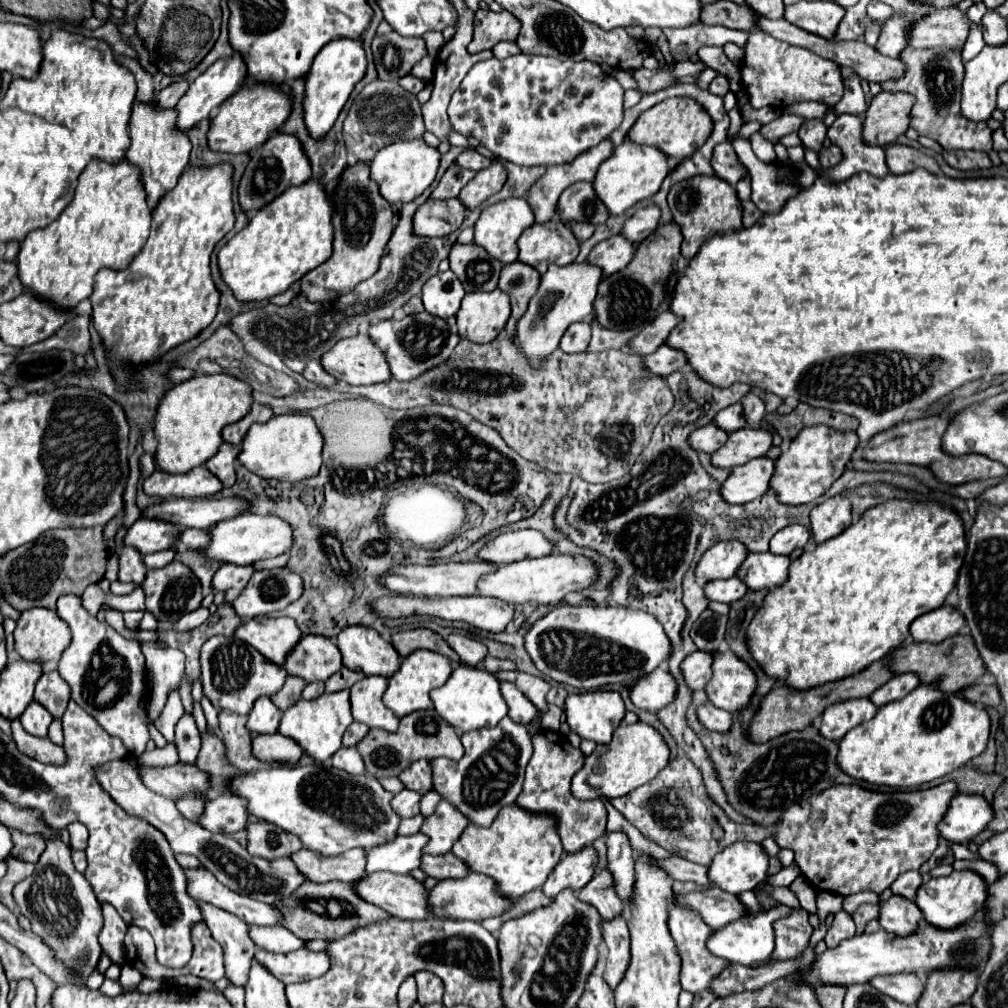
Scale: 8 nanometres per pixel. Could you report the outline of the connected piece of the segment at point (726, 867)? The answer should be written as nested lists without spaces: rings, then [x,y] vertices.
[[[738,841],[712,861],[708,877],[712,877],[712,885],[738,895],[764,883],[768,877],[768,863],[768,853],[762,843]]]

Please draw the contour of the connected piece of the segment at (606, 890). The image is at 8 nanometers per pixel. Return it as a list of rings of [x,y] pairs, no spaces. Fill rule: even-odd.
[[[602,869],[598,875],[594,875],[592,881],[580,889],[578,897],[584,897],[584,901],[596,905],[598,913],[602,913],[602,919],[612,919],[624,909],[624,901],[618,897],[616,883],[608,869]]]

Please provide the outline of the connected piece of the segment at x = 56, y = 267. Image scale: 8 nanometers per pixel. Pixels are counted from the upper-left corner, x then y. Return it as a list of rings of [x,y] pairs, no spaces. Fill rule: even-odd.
[[[92,159],[88,167],[82,171],[82,175],[78,177],[74,199],[62,211],[62,215],[50,225],[46,225],[44,229],[36,229],[28,233],[26,239],[22,241],[20,253],[18,253],[20,281],[24,283],[26,289],[56,303],[58,307],[66,307],[66,309],[76,307],[82,299],[92,295],[94,277],[102,267],[122,269],[134,259],[134,255],[142,249],[144,241],[148,239],[150,221],[152,221],[152,211],[146,203],[140,169],[128,159],[122,159],[118,163],[106,163],[100,159]]]

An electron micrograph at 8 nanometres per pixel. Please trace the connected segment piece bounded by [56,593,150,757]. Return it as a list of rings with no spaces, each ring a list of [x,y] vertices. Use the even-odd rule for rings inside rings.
[[[74,593],[62,595],[58,599],[56,611],[72,631],[72,643],[68,645],[68,649],[64,649],[58,665],[60,675],[72,689],[72,699],[82,709],[86,709],[110,735],[120,737],[124,745],[128,745],[128,751],[132,755],[140,757],[150,739],[150,733],[146,727],[148,713],[146,713],[146,707],[140,707],[148,687],[148,675],[144,669],[144,655],[140,651],[140,643],[124,639],[112,625],[108,625],[106,621],[98,621],[94,615],[90,615],[82,605],[80,595],[74,595]],[[104,645],[110,649],[110,653],[116,659],[122,661],[118,665],[124,665],[124,675],[114,675],[116,661],[112,661],[112,665],[108,663],[106,667],[106,663],[100,659],[100,649]]]

